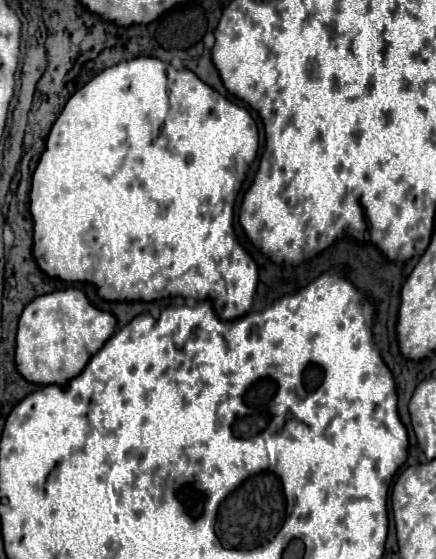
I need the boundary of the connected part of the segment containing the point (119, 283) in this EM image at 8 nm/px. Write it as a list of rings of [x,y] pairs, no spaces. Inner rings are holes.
[[[133,58],[119,62],[93,80],[89,80],[79,92],[75,92],[59,118],[55,120],[45,152],[33,174],[31,188],[31,216],[33,216],[33,254],[39,268],[65,282],[93,282],[99,288],[99,296],[105,300],[157,300],[167,296],[183,296],[195,300],[211,300],[217,316],[221,320],[235,320],[249,312],[253,304],[253,294],[257,288],[257,262],[241,246],[233,230],[233,208],[241,184],[249,166],[253,164],[259,150],[259,130],[251,112],[243,106],[221,96],[217,90],[201,82],[191,70],[173,70],[171,64],[159,58]]]

